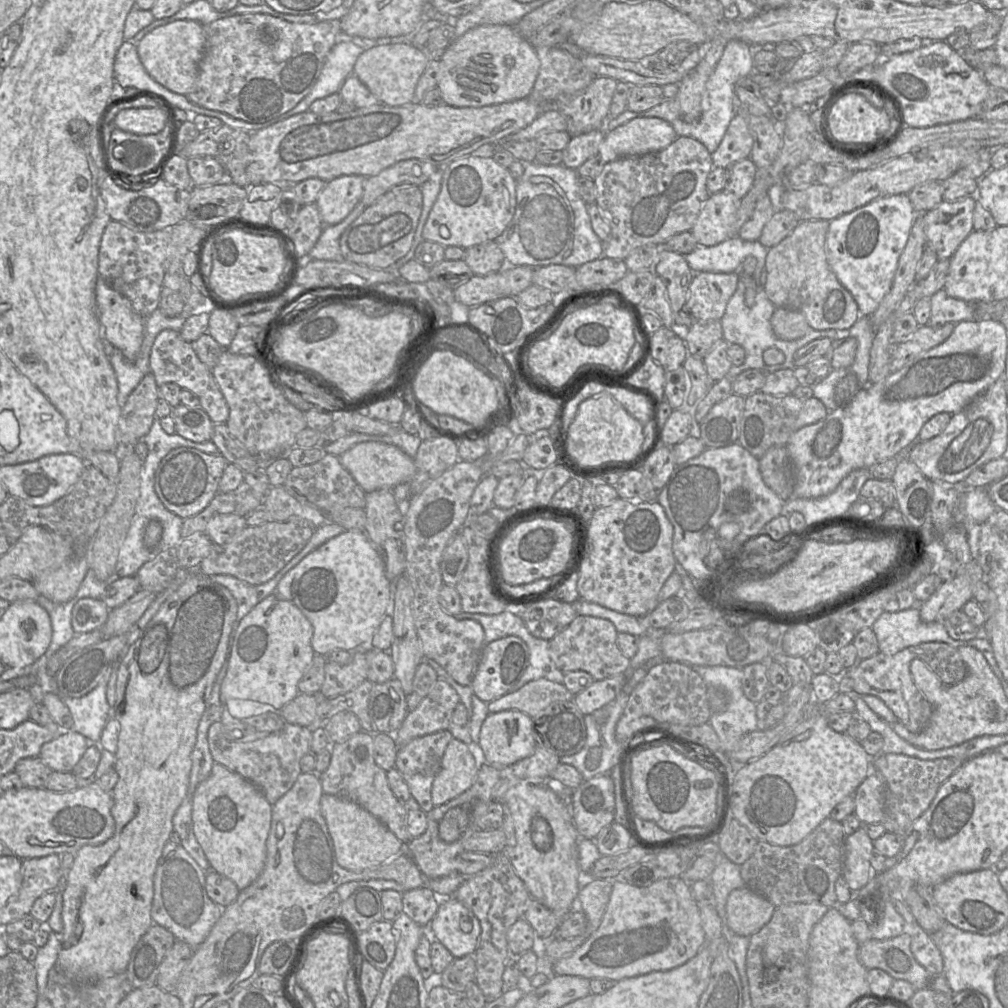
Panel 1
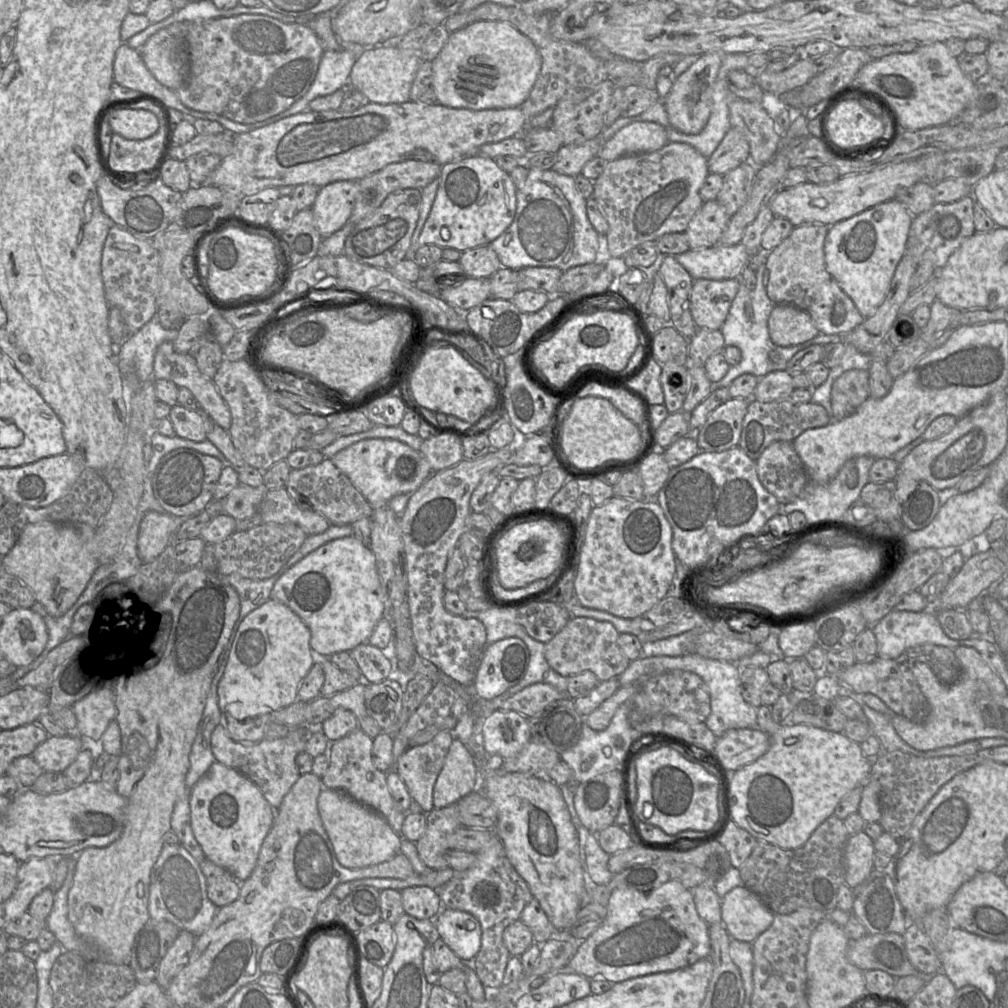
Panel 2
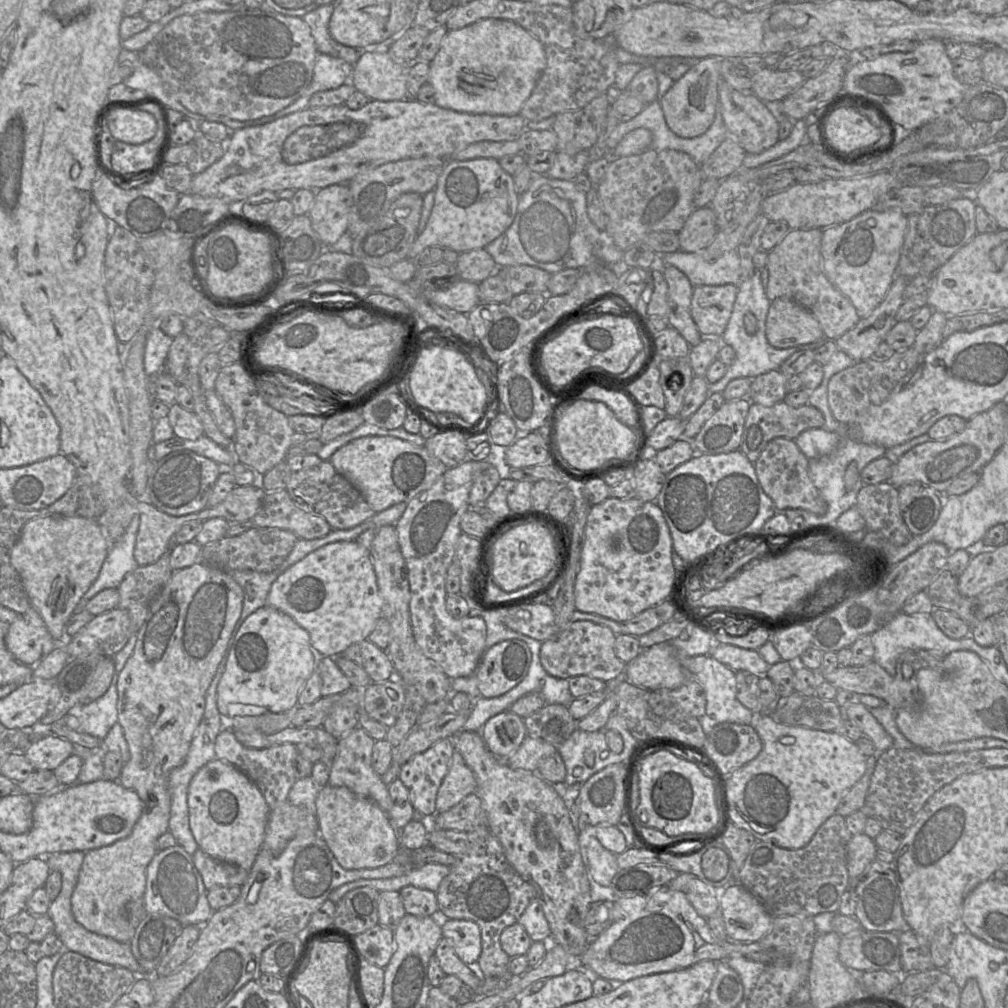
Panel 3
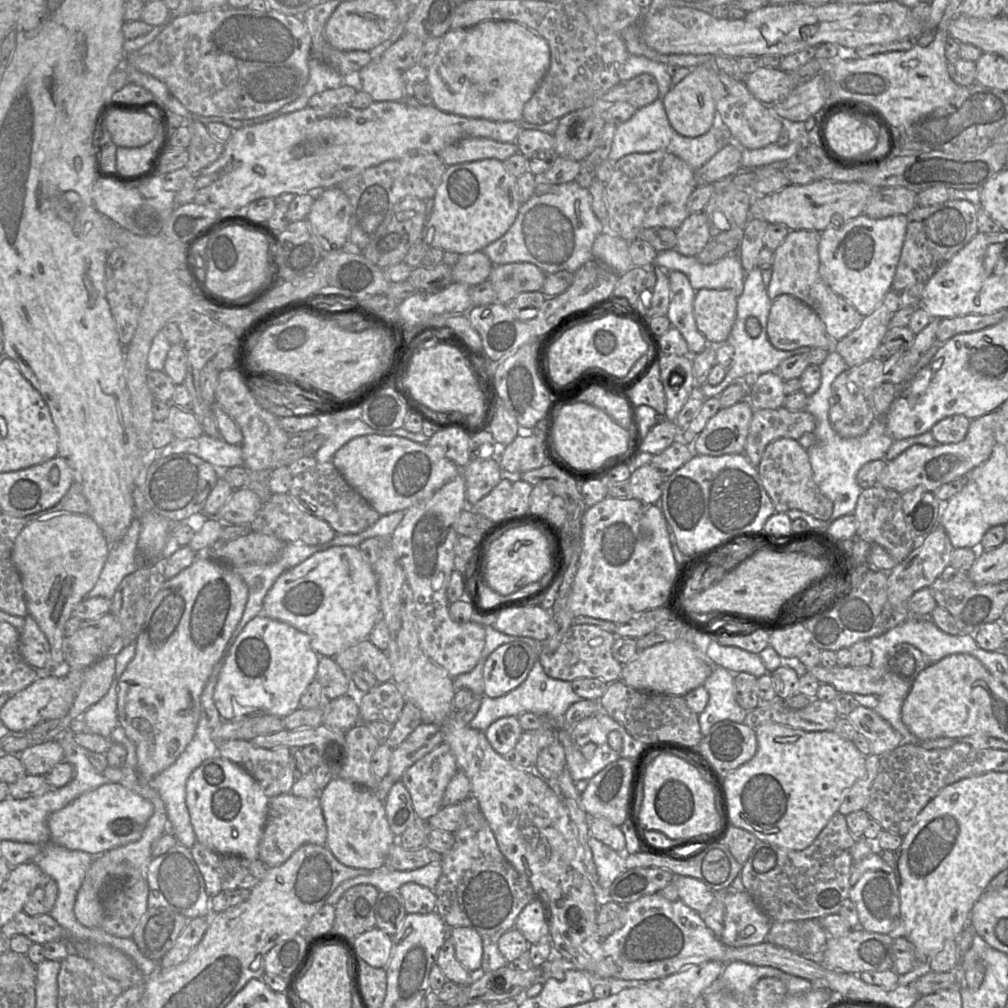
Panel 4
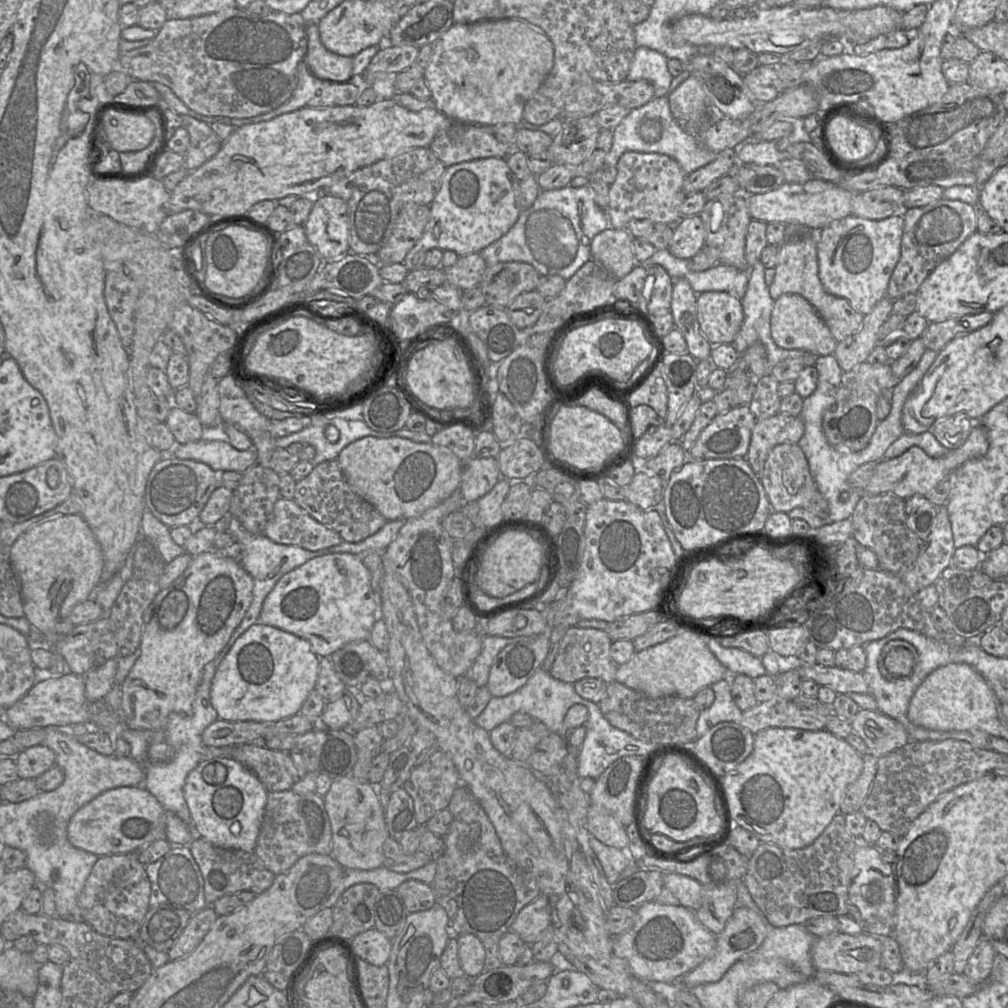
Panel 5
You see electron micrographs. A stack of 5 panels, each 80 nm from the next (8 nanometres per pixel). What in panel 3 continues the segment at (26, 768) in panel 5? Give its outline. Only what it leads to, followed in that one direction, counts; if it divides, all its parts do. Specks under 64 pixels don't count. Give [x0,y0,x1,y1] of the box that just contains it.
[24,734,74,771]

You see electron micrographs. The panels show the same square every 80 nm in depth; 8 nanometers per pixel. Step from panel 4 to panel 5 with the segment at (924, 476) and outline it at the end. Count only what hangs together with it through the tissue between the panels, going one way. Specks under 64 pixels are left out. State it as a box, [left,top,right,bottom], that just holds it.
[861,422,989,499]

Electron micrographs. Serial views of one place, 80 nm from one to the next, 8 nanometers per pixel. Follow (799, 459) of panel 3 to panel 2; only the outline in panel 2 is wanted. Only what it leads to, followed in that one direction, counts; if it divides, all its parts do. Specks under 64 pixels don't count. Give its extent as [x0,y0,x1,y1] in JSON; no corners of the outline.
[756,442,808,505]

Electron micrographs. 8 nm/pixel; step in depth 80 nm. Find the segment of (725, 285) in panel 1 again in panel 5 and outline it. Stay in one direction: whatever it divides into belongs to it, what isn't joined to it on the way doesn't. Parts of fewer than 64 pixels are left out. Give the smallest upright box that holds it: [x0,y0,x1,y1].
[697,291,744,345]

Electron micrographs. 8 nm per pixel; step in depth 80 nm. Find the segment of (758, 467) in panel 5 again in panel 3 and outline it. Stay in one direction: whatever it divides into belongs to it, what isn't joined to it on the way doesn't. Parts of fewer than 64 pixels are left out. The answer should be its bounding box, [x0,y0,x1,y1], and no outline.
[739,401,825,463]

